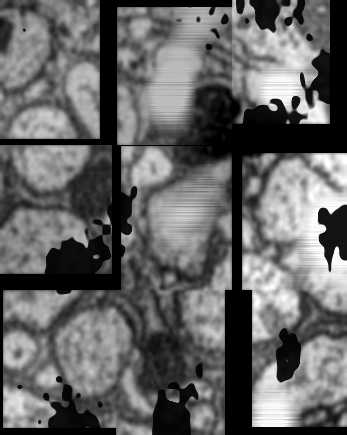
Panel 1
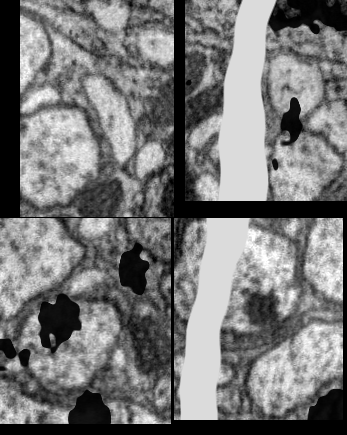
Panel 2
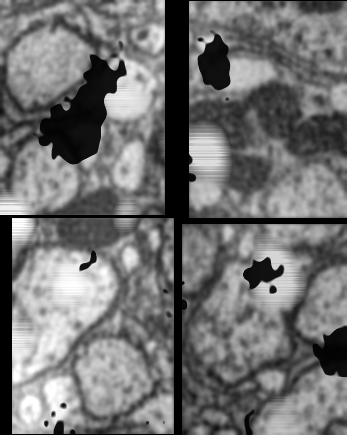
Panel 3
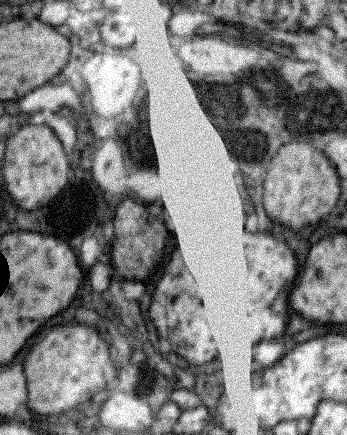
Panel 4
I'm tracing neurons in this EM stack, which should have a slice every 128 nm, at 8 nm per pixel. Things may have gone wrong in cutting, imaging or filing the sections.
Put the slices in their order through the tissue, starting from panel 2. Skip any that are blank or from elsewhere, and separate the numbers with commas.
2, 1, 4, 3

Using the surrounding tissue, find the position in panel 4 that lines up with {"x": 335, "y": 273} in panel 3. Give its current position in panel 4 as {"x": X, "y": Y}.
{"x": 333, "y": 242}

